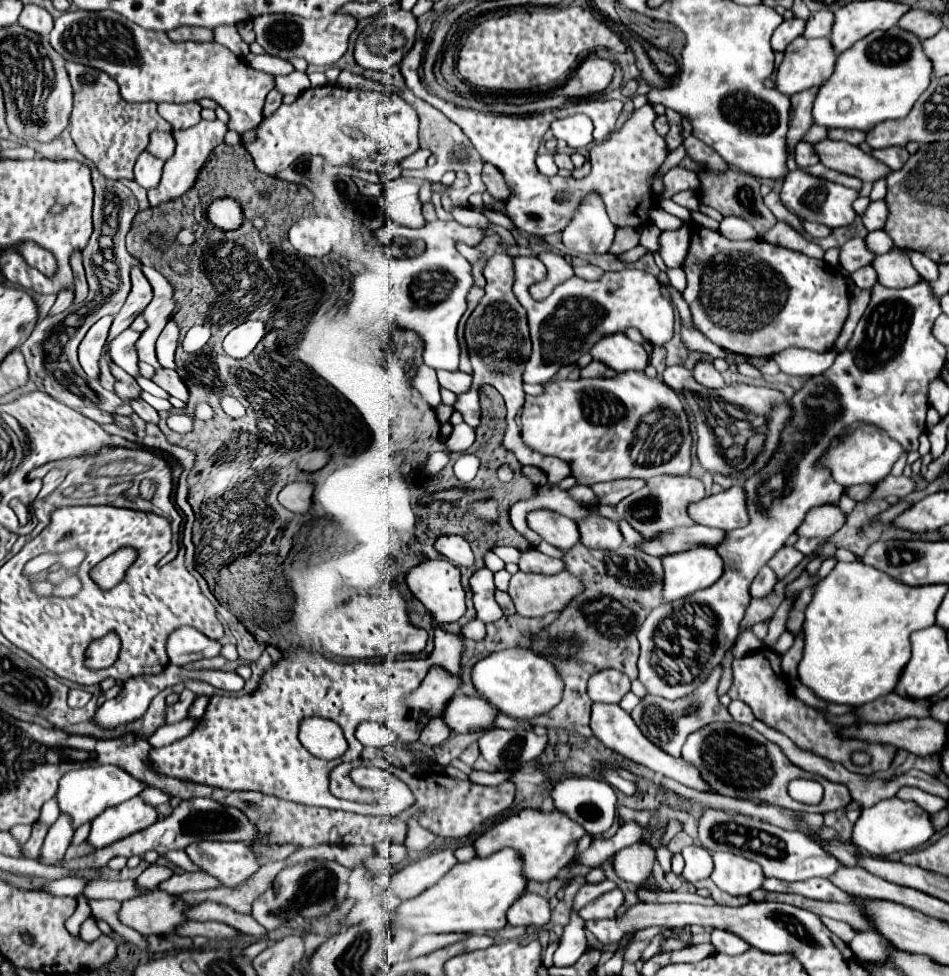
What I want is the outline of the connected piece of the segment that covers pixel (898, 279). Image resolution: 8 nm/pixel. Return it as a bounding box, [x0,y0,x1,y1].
[871,249,921,288]

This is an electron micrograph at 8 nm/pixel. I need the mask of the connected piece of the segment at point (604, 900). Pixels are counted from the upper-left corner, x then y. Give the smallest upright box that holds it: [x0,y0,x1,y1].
[579,889,623,921]

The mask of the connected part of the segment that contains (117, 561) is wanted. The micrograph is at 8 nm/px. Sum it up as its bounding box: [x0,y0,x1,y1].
[91,547,137,589]

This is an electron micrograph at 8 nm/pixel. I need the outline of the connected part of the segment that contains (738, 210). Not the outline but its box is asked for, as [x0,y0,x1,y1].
[699,169,775,237]

